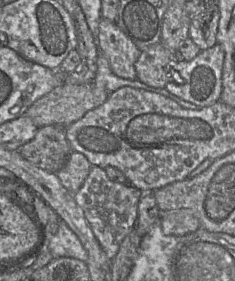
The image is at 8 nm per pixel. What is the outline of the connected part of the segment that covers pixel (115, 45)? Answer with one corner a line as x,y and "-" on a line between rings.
101,18
97,46
107,58
115,75
131,80
137,78
135,63
141,50
118,27
115,21

